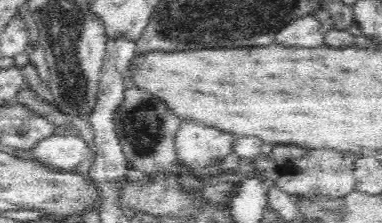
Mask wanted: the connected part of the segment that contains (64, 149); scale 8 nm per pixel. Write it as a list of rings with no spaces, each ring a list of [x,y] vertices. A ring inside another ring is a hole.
[[[53,135],[42,140],[32,154],[48,167],[73,172],[89,156],[87,145],[81,137]]]

